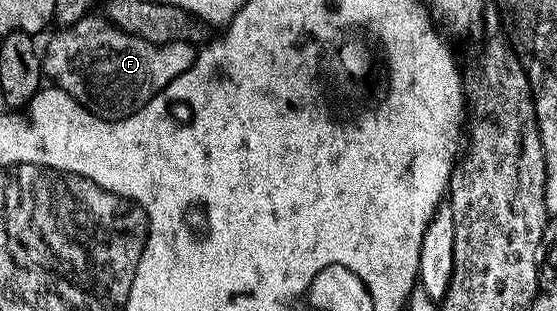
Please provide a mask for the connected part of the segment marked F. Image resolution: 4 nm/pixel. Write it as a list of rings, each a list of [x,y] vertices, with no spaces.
[[[85,17],[60,29],[60,34],[52,36],[47,51],[42,51],[41,61],[44,75],[98,118],[129,117],[195,63],[197,50],[192,43],[167,42],[159,46],[95,17]]]

